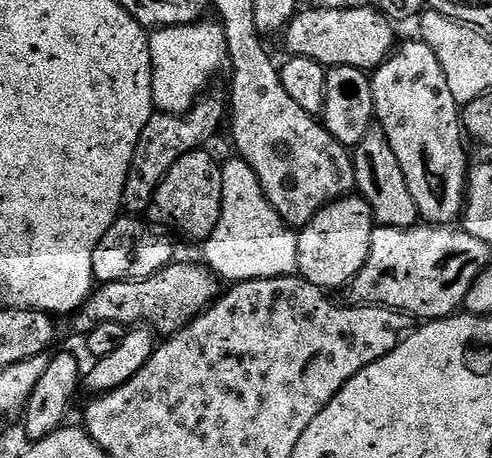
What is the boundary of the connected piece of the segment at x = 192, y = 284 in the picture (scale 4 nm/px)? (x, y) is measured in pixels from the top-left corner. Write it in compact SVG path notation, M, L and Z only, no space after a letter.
M174 262L146 280L124 280L98 287L72 317L73 328L80 334L88 334L95 324L115 322L148 326L154 333L162 332L165 338L174 336L200 316L219 295L218 277L208 267L200 266Z

